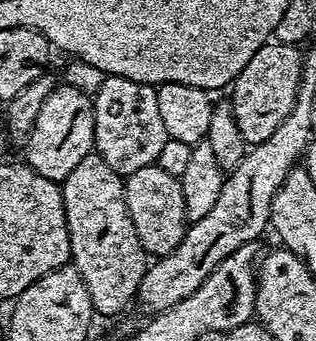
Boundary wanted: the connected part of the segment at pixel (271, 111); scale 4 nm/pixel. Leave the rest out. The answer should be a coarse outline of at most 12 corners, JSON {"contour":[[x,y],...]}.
{"contour":[[258,48],[223,87],[245,152],[288,107],[293,51]]}

